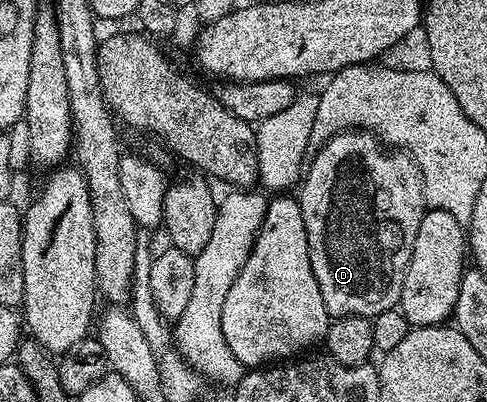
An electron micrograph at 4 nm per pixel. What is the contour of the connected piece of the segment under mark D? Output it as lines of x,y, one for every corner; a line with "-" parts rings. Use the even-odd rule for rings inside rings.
368,131
338,133
310,157
297,188
297,199
309,242
309,262
332,317
373,318
396,307
413,254
413,241
417,239
417,226
421,226
425,211
422,174
411,156
402,150
388,151

